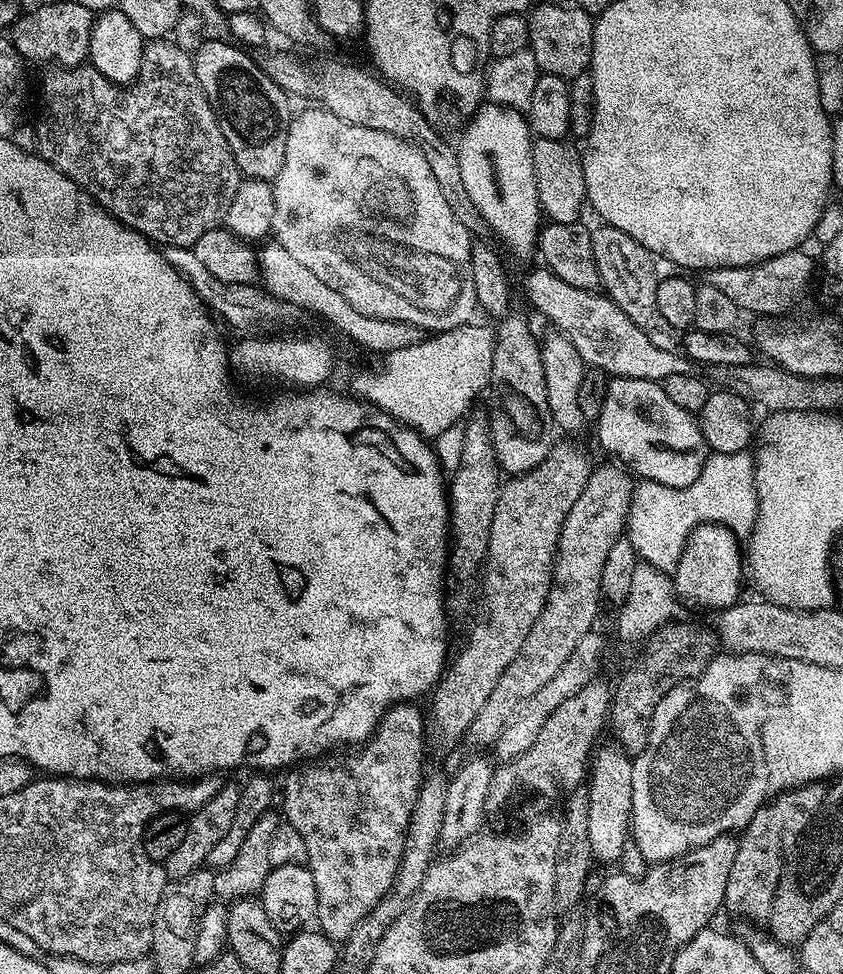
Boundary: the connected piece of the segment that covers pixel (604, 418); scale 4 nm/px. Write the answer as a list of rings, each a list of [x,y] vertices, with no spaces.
[[[613,376],[608,381],[602,414],[594,421],[600,444],[641,481],[653,480],[671,488],[685,488],[702,474],[710,449],[700,429],[699,419],[682,406],[670,402],[663,383],[629,376]]]

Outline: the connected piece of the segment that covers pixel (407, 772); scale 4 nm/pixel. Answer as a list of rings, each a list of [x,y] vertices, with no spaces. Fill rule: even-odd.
[[[405,702],[389,708],[388,711],[380,717],[380,725],[376,728],[375,732],[371,733],[363,744],[353,747],[351,751],[349,751],[352,752],[349,756],[340,756],[344,754],[332,754],[329,755],[327,759],[320,758],[315,762],[305,763],[303,766],[289,771],[287,773],[289,776],[284,780],[284,808],[282,807],[282,816],[290,826],[294,826],[294,830],[298,830],[298,834],[302,834],[302,838],[306,838],[306,854],[308,855],[306,867],[314,874],[314,886],[318,890],[318,906],[316,907],[315,923],[318,925],[319,931],[323,932],[324,937],[330,941],[347,942],[354,934],[357,926],[360,925],[383,900],[387,900],[390,893],[396,887],[396,875],[398,874],[400,863],[402,862],[404,841],[408,838],[408,824],[412,821],[412,811],[416,805],[416,793],[420,791],[422,777],[426,772],[423,760],[424,720],[420,717],[420,712],[416,707],[417,705],[415,703]]]

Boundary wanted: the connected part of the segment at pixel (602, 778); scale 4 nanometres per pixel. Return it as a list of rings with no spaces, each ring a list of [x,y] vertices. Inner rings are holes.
[[[601,743],[590,757],[590,771],[586,776],[588,813],[590,814],[590,846],[597,861],[612,864],[630,844],[632,799],[634,798],[633,757],[615,743]]]

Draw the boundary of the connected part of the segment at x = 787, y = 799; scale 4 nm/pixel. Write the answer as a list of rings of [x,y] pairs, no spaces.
[[[823,783],[803,784],[800,788],[786,788],[750,818],[748,825],[739,833],[738,855],[730,869],[730,882],[726,882],[724,903],[730,909],[749,916],[752,920],[767,922],[772,913],[776,887],[786,871],[784,859],[792,847],[801,843],[816,813],[824,804],[826,788]]]

